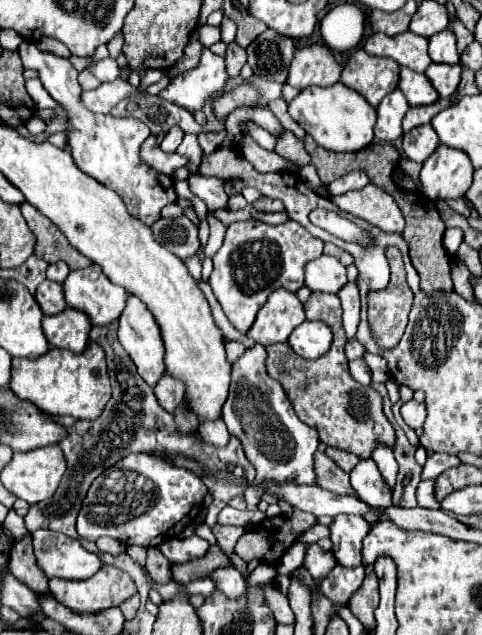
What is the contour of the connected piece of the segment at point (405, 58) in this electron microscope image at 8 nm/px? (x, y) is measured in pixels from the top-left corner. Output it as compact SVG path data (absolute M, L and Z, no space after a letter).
M404 31L392 37L374 33L366 39L364 51L376 57L390 57L398 65L408 67L416 73L424 73L432 63L432 59L428 57L428 39L422 35L414 35L412 31Z

